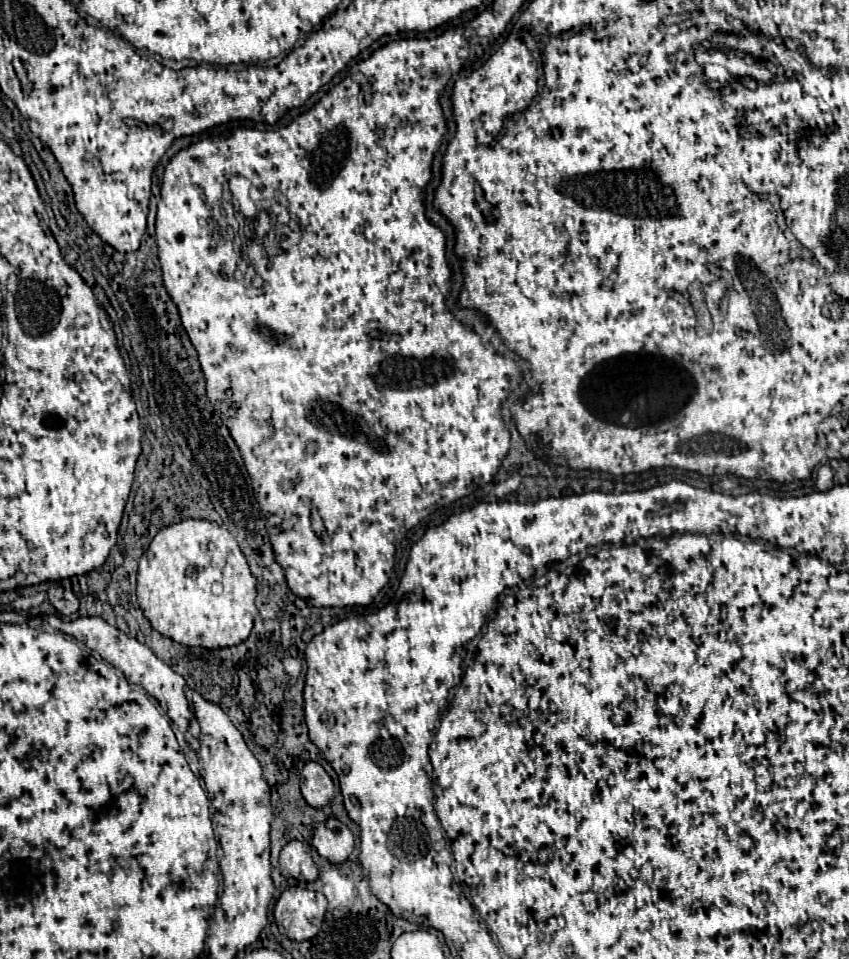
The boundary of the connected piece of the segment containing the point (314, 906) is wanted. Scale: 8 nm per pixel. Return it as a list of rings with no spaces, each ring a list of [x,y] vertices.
[[[290,887],[286,889],[274,907],[274,917],[280,933],[292,941],[312,939],[324,921],[326,897],[316,891]]]

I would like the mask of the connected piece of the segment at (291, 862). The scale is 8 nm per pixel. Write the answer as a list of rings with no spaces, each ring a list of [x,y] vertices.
[[[290,841],[280,851],[280,869],[288,871],[298,881],[316,881],[318,869],[308,853],[308,849],[300,841]]]

